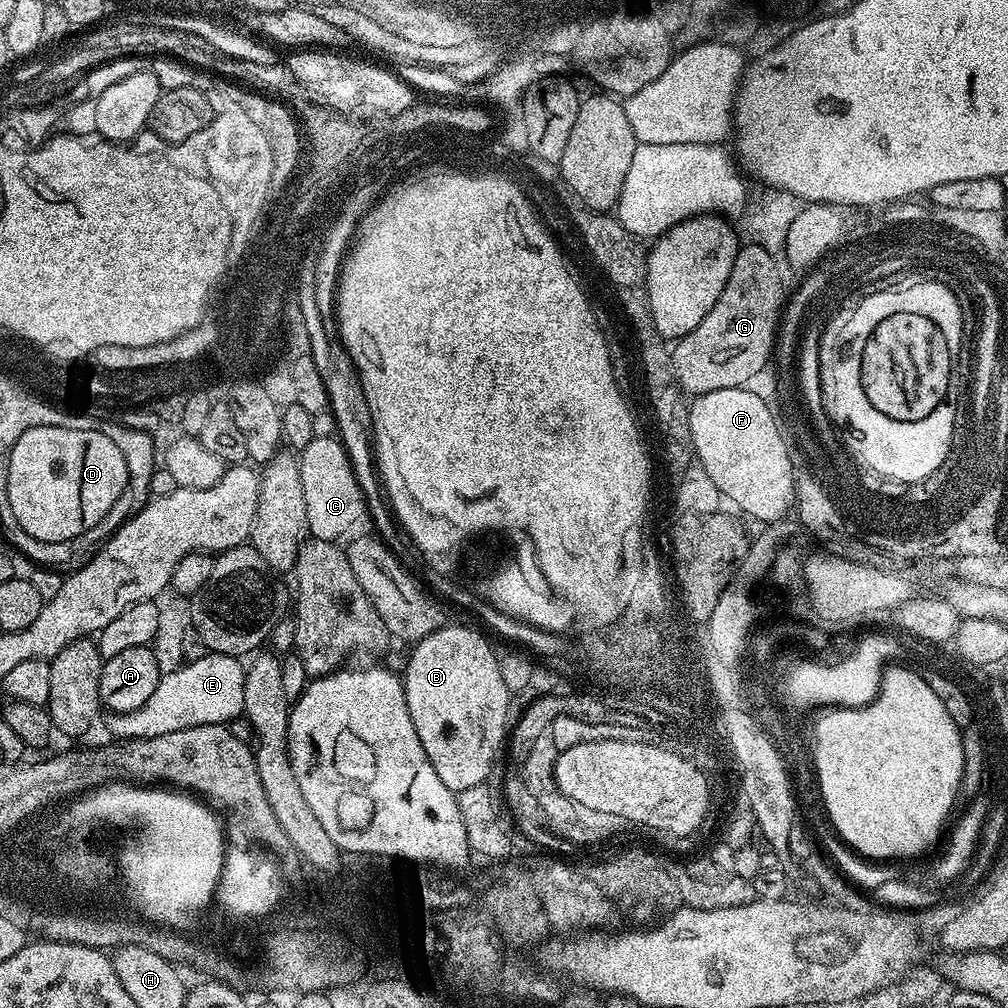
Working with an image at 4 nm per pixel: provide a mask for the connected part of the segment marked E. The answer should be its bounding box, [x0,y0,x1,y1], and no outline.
[103,652,245,741]

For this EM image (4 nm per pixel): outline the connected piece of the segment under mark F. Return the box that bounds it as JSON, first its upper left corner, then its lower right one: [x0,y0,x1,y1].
[688,387,796,522]

